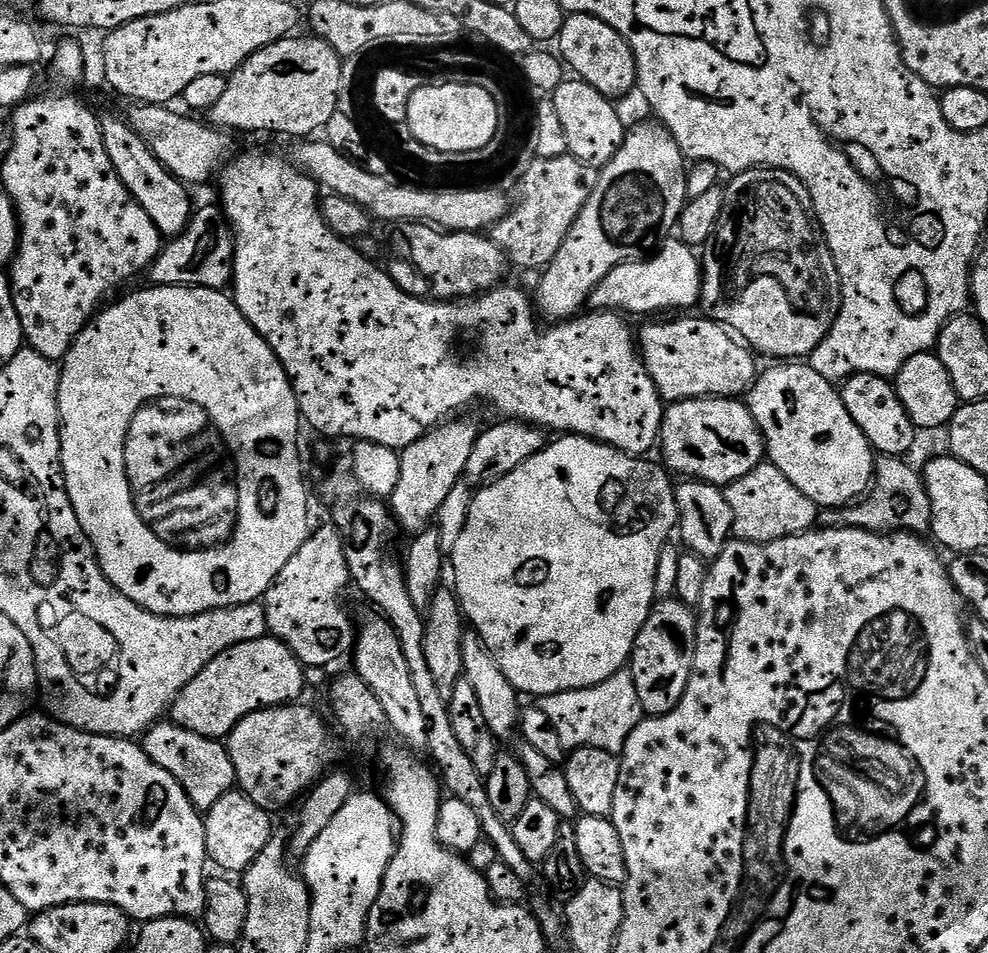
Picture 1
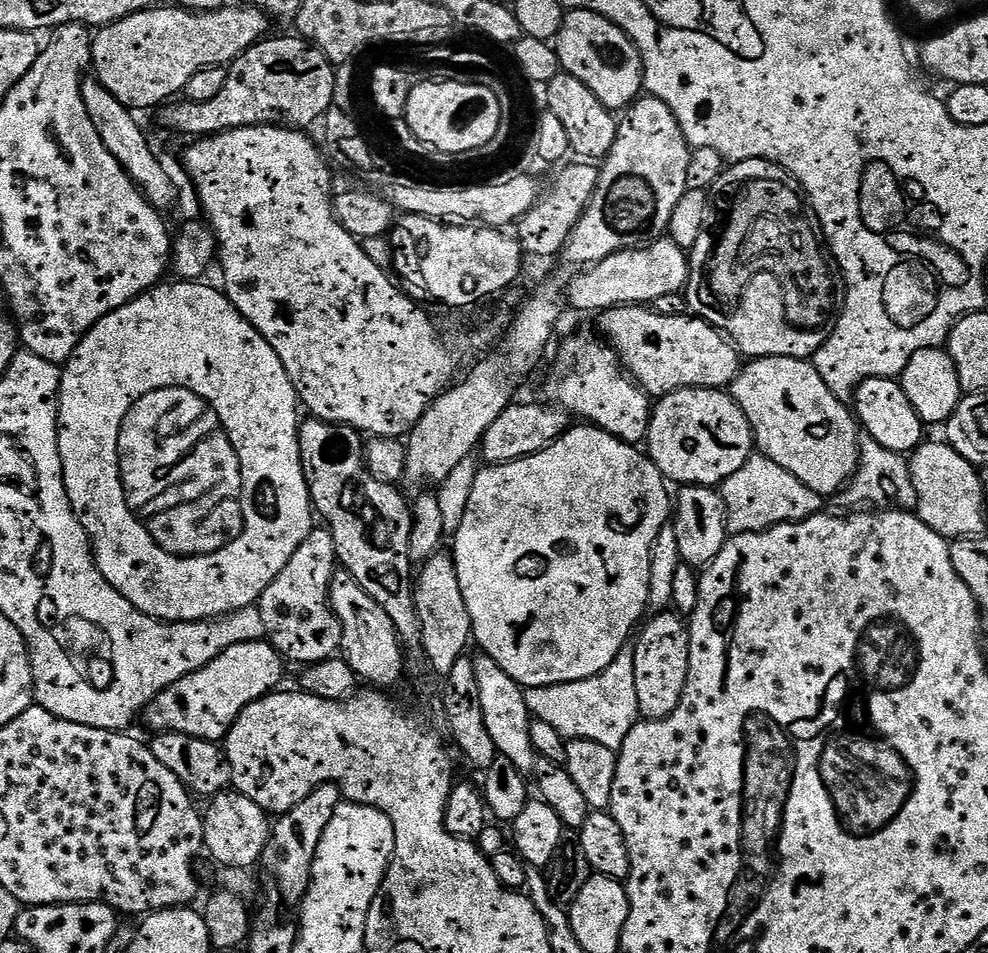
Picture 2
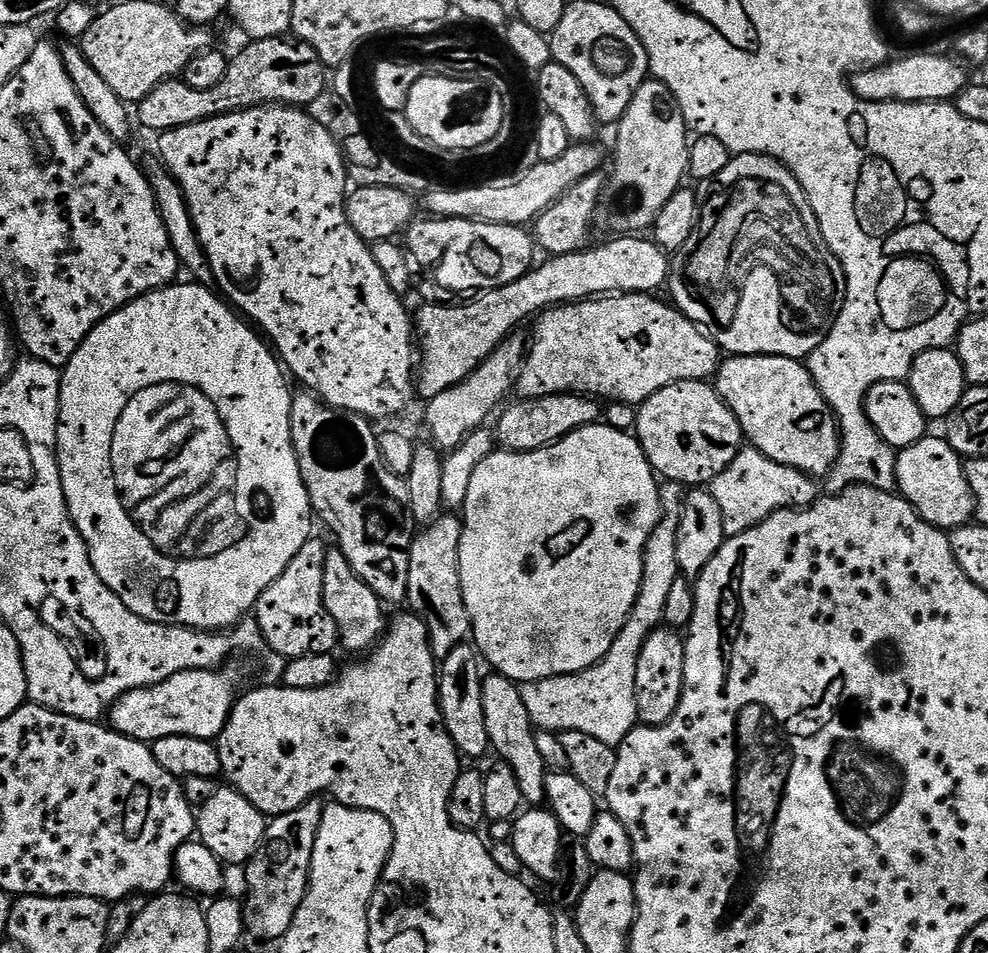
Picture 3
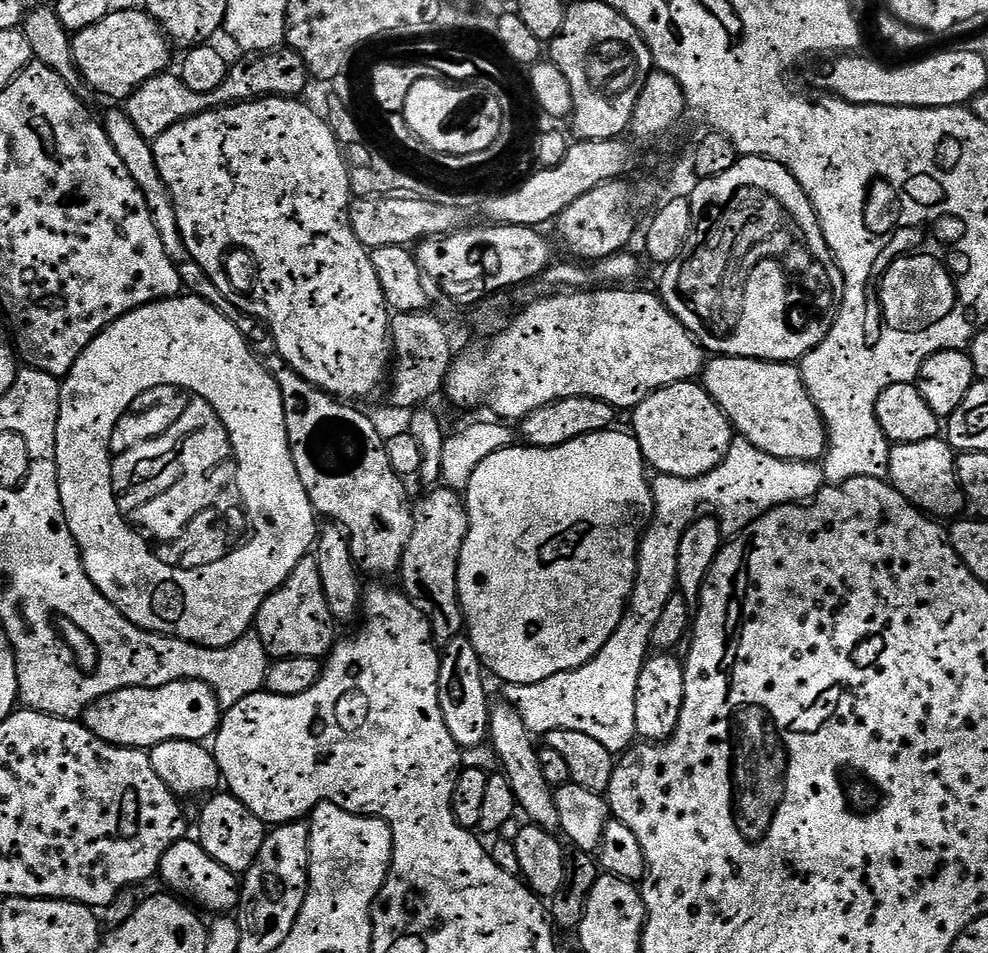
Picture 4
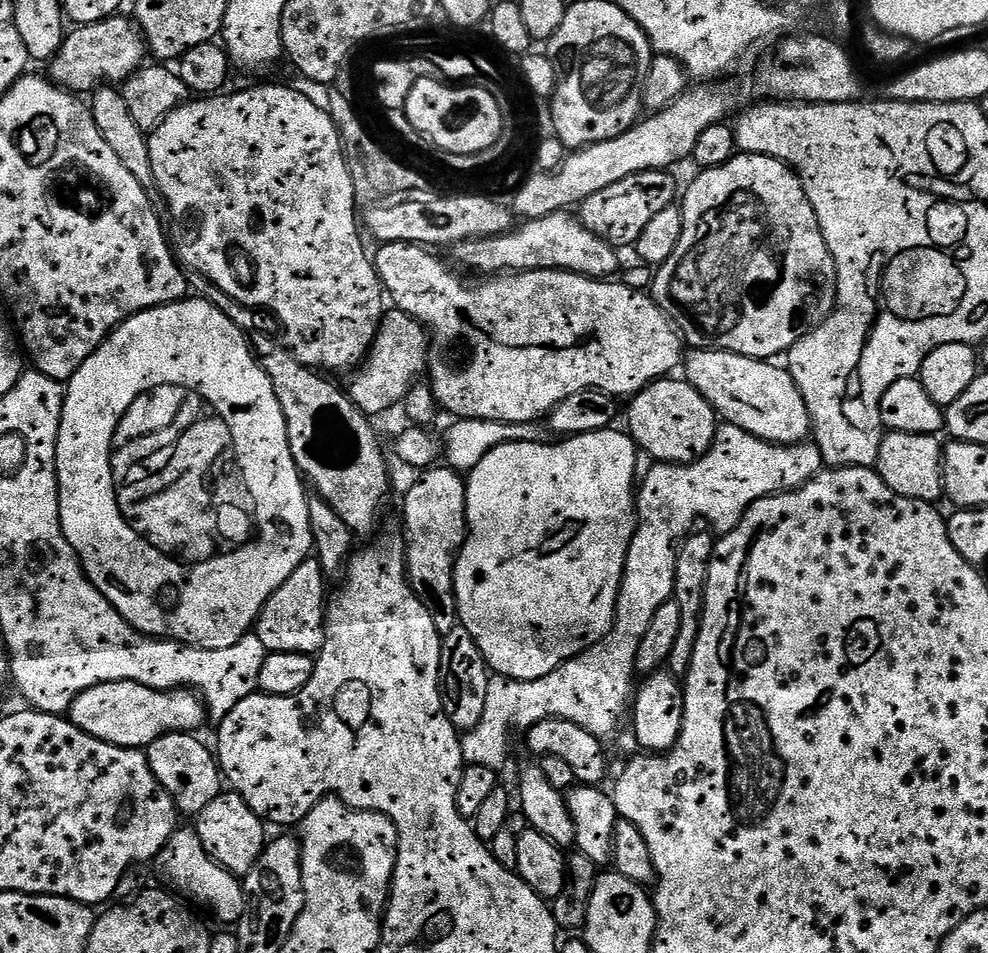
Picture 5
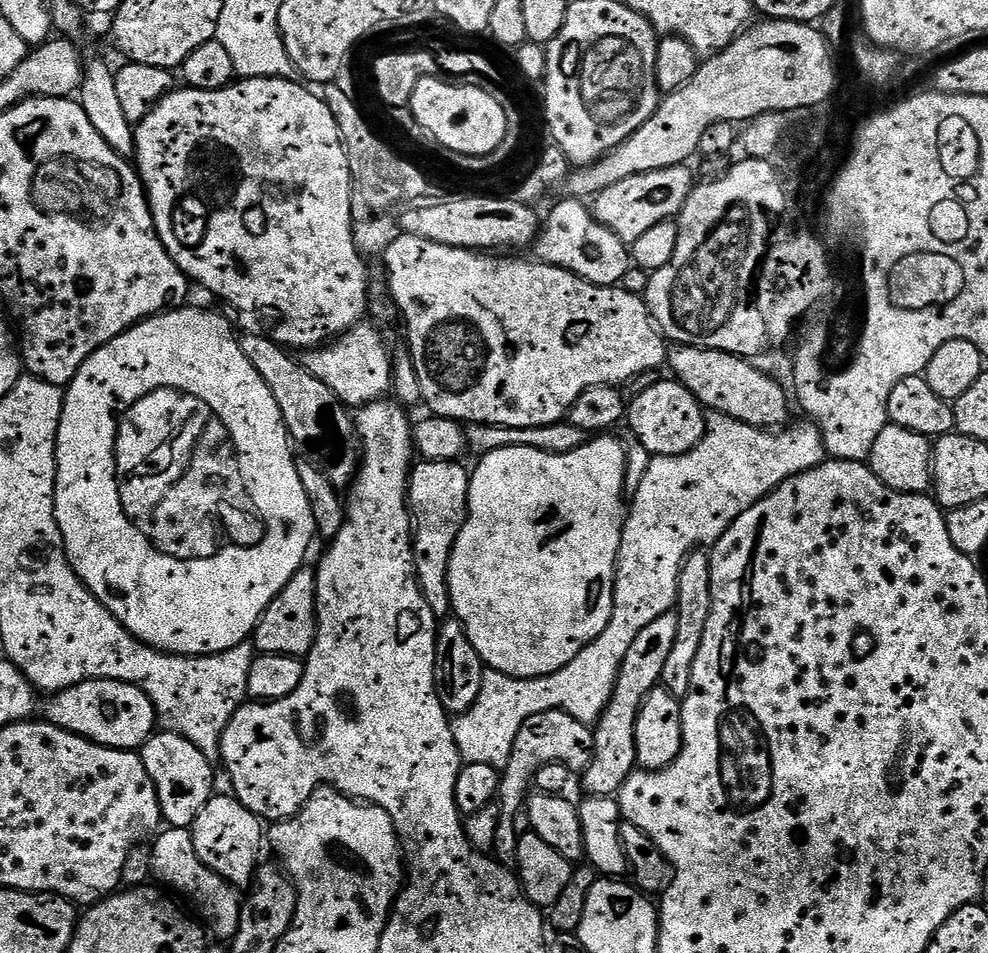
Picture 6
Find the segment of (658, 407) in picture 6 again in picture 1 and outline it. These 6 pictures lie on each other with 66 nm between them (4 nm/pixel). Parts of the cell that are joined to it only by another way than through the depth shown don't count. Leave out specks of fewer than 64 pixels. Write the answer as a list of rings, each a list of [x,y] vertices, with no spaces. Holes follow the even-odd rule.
[[[705,398],[702,400],[678,400],[664,409],[664,421],[660,427],[658,452],[664,455],[663,463],[669,473],[692,482],[703,482],[717,486],[735,485],[750,470],[765,463],[766,445],[758,430],[747,403],[740,398]]]

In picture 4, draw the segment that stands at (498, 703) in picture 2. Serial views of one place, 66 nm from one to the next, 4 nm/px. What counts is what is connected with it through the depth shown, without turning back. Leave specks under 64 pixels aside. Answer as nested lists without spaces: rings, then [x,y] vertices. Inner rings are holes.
[[[507,702],[499,703],[491,705],[488,727],[490,744],[498,757],[499,767],[503,775],[508,777],[510,790],[514,790],[519,811],[525,812],[531,823],[555,833],[560,827],[558,806],[553,788],[548,785],[546,778],[542,778],[542,766],[538,766],[538,748],[537,745],[532,745],[534,737],[529,732],[526,722],[522,722],[522,714],[518,714],[514,705]]]

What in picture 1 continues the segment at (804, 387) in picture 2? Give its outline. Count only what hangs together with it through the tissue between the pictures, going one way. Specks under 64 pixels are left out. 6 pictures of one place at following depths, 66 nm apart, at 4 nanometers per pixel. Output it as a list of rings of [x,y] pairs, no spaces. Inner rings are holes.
[[[780,362],[775,366],[777,368],[768,368],[765,372],[763,369],[746,393],[750,414],[764,436],[767,459],[821,509],[842,508],[859,501],[873,482],[878,456],[866,434],[862,434],[854,418],[850,418],[837,385],[822,378],[808,362]]]

